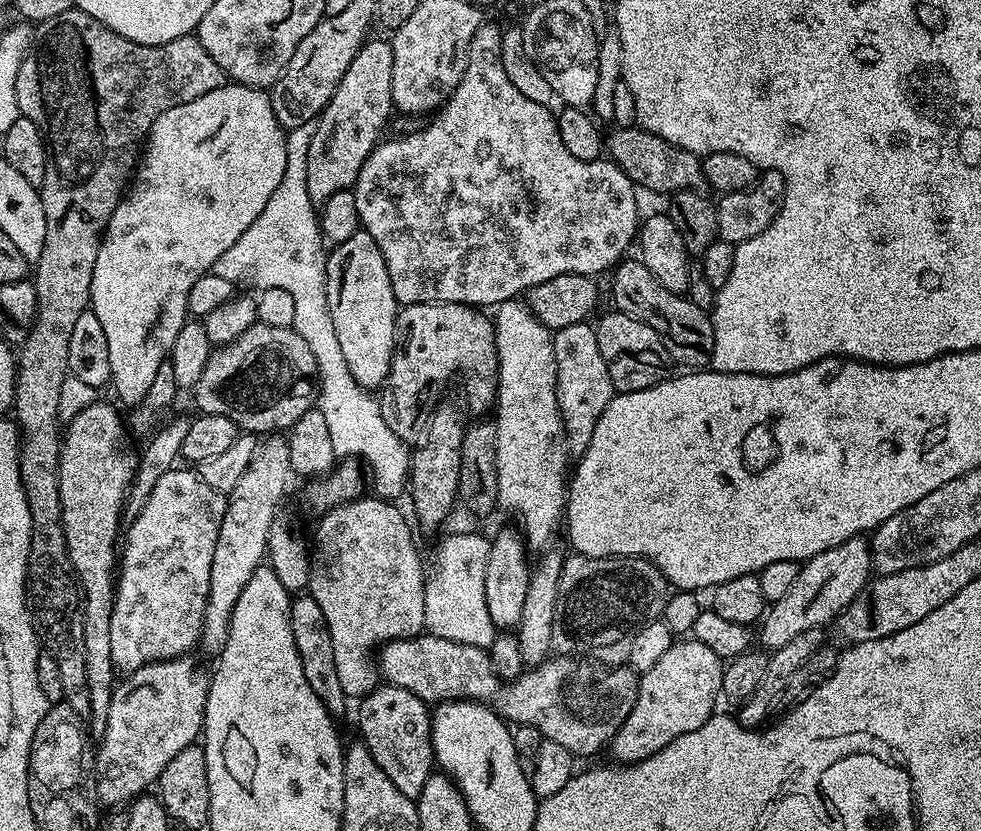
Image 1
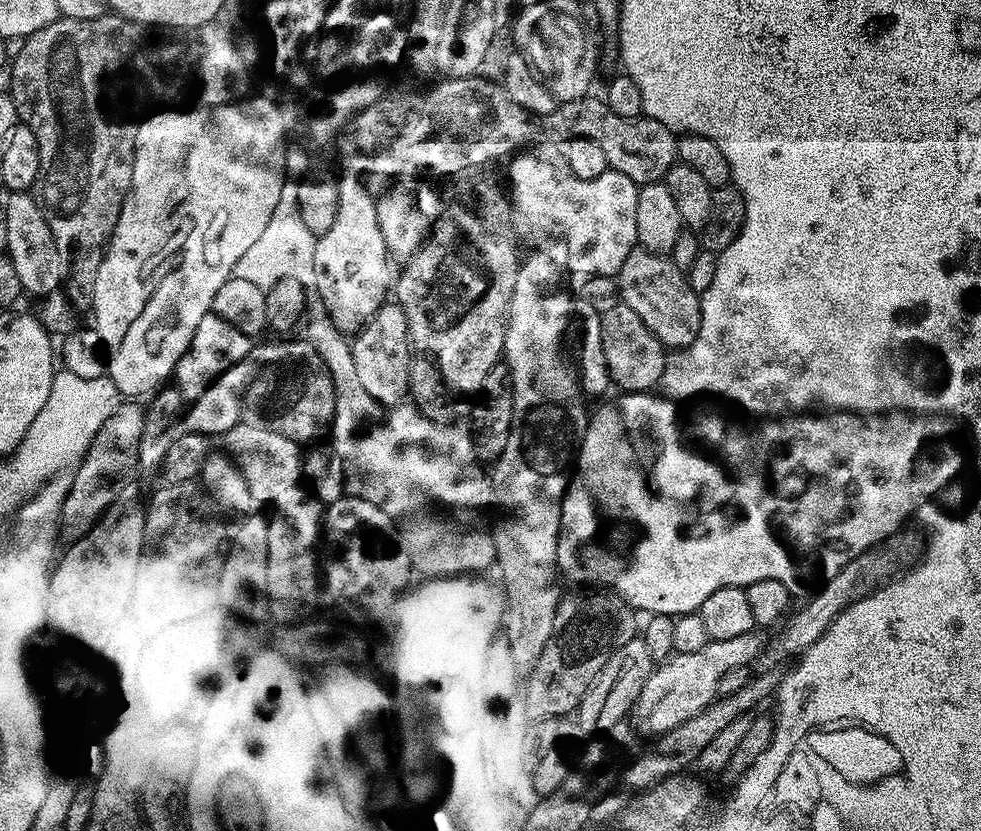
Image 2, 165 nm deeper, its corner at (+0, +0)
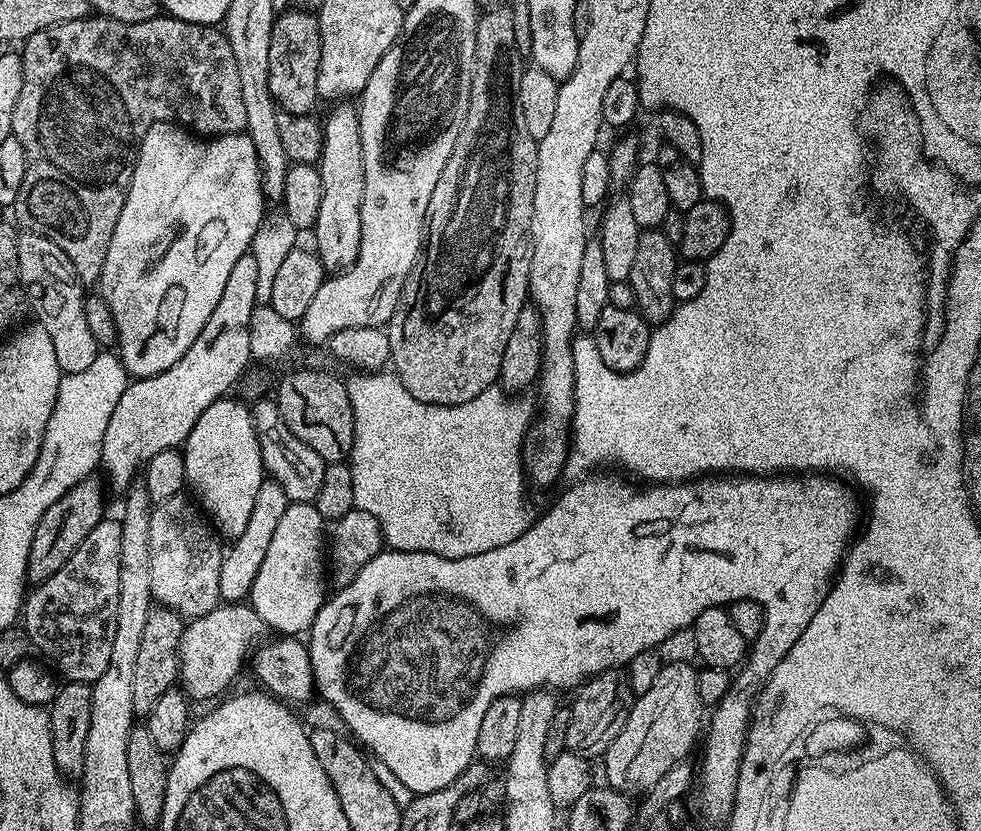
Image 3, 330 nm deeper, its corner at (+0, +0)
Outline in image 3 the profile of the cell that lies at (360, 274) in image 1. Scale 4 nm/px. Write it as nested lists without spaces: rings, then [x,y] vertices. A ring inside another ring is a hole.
[[[340,102],[328,117],[323,117],[324,145],[320,151],[318,167],[322,174],[322,207],[318,210],[318,222],[314,229],[316,244],[314,251],[322,266],[335,274],[349,268],[358,258],[358,246],[362,242],[362,194],[366,190],[366,170],[362,162],[362,142],[360,141],[360,114],[352,102]]]

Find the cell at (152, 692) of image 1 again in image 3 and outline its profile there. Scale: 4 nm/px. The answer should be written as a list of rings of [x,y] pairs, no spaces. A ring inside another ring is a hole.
[[[224,602],[206,614],[189,619],[180,643],[179,683],[185,693],[193,701],[223,697],[235,682],[240,667],[243,664],[245,667],[250,653],[261,643],[263,632],[266,626],[262,618],[244,602]]]

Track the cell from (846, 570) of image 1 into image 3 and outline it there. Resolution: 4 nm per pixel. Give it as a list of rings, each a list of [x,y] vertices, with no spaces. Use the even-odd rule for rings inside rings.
[[[664,664],[654,686],[635,697],[622,730],[618,730],[618,738],[610,742],[603,754],[607,787],[625,794],[644,794],[675,763],[689,759],[688,751],[695,744],[697,747],[702,732],[700,711],[697,669],[692,664]]]

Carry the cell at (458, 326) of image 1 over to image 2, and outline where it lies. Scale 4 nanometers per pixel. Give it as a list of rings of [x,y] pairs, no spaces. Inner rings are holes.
[[[386,302],[378,309],[363,328],[351,337],[352,353],[354,354],[354,366],[358,369],[358,378],[362,381],[362,387],[376,397],[379,404],[396,406],[401,403],[403,396],[409,395],[408,379],[410,378],[410,366],[412,365],[412,345],[408,343],[408,323],[406,314],[400,305],[395,302]]]

